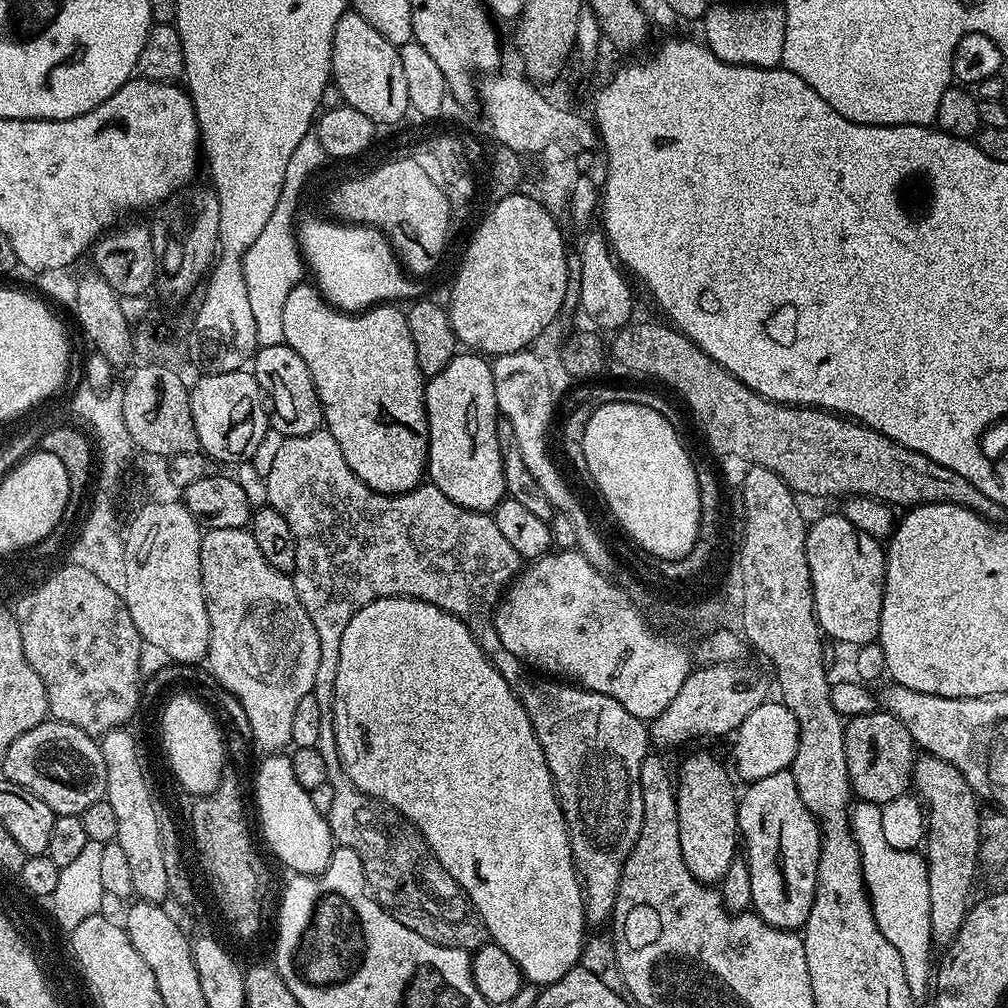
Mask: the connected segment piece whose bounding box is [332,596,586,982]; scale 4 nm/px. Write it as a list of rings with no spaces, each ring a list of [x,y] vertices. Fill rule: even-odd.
[[[387,596],[362,606],[362,610],[358,610],[354,618],[350,618],[340,639],[338,678],[334,678],[332,713],[340,765],[346,770],[350,782],[354,782],[358,790],[367,790],[376,796],[388,796],[391,804],[396,804],[397,810],[409,812],[416,829],[424,836],[438,862],[445,867],[450,877],[454,878],[454,882],[464,889],[475,915],[492,935],[489,936],[491,943],[506,950],[506,954],[514,958],[514,962],[529,981],[548,982],[554,976],[552,968],[565,970],[579,965],[586,941],[584,890],[572,857],[568,824],[564,821],[560,800],[556,797],[556,787],[548,769],[546,754],[542,754],[542,746],[534,734],[534,726],[522,702],[517,698],[516,691],[488,661],[487,654],[476,644],[476,639],[466,625],[454,614],[430,602],[411,600],[408,596]]]

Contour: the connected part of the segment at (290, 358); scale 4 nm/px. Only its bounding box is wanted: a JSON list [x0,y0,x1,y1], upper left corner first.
[250,344,324,438]

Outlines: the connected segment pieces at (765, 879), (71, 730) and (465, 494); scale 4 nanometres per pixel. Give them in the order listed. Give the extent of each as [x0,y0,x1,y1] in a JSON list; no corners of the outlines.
[[736,771,820,930],[2,719,106,816],[424,350,505,513]]

